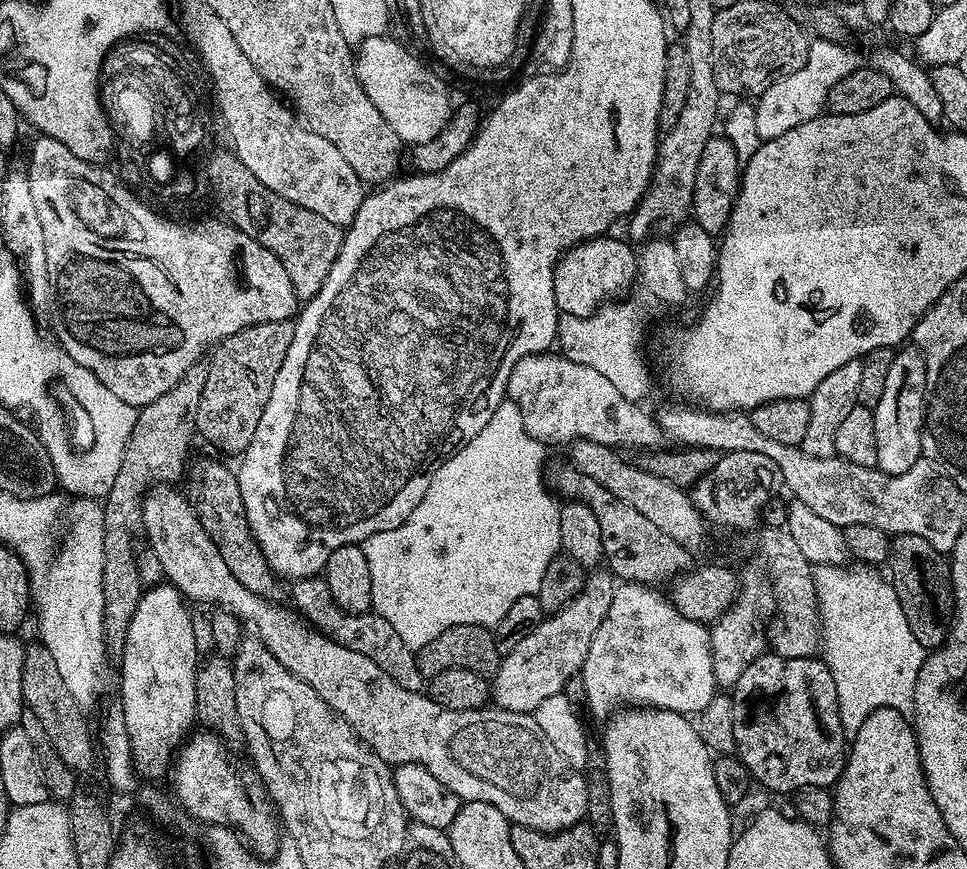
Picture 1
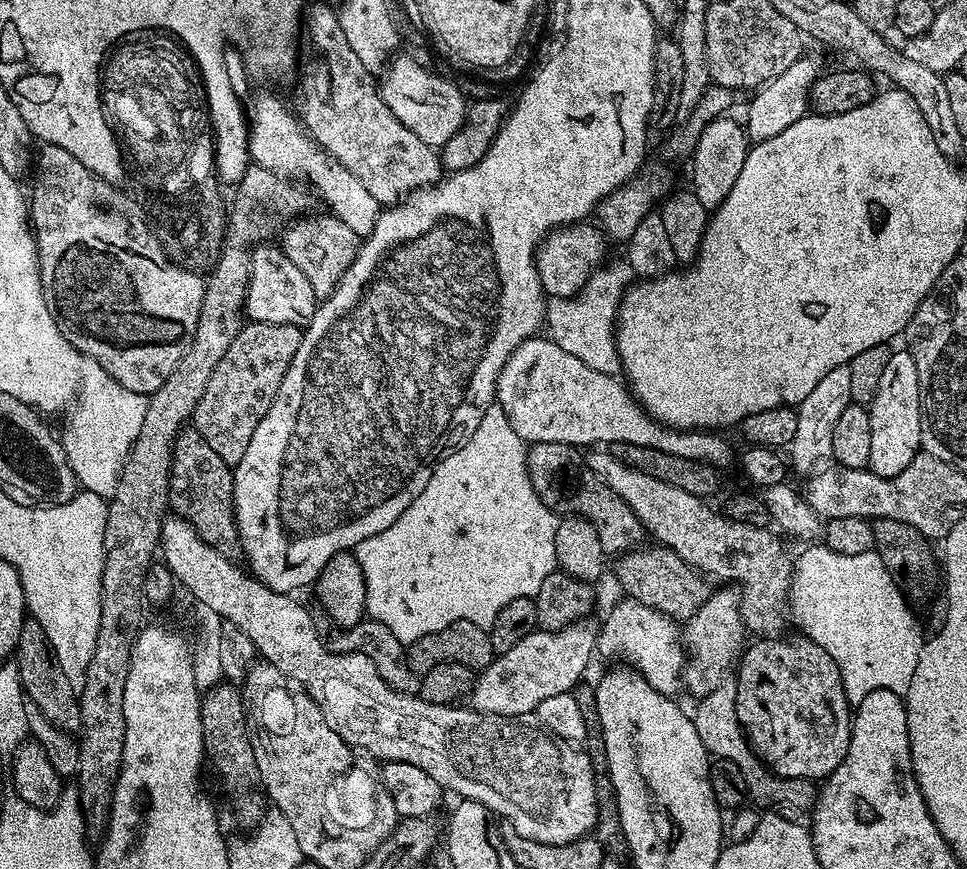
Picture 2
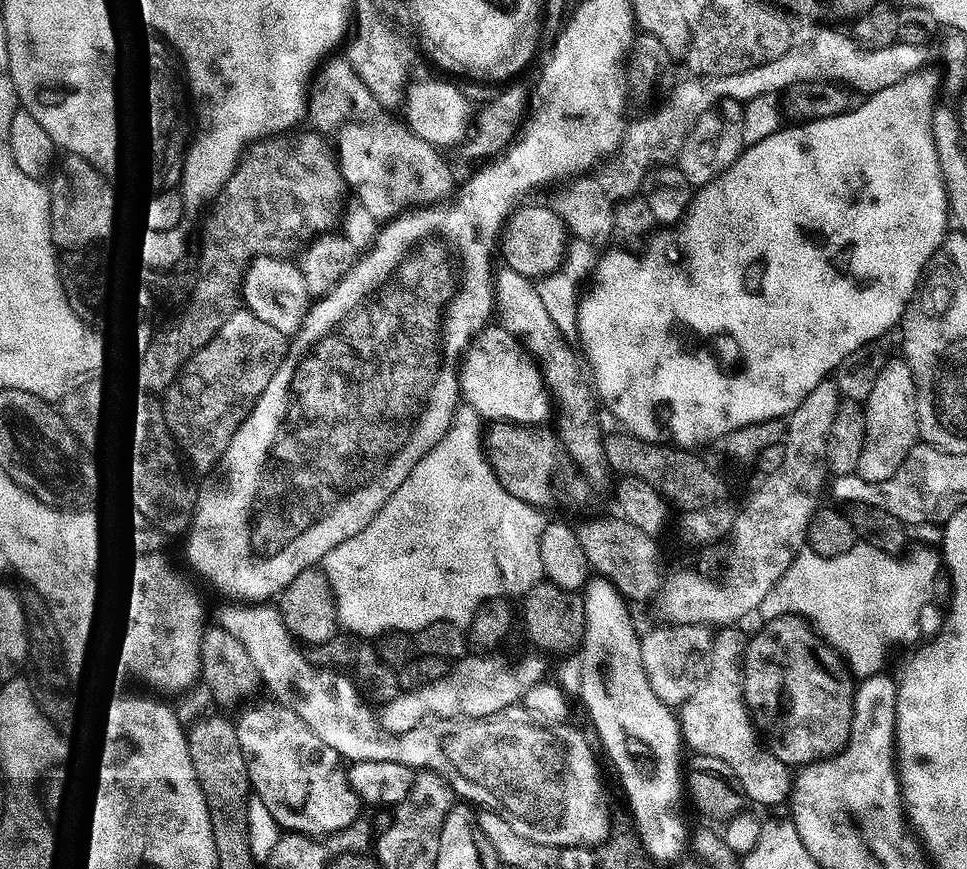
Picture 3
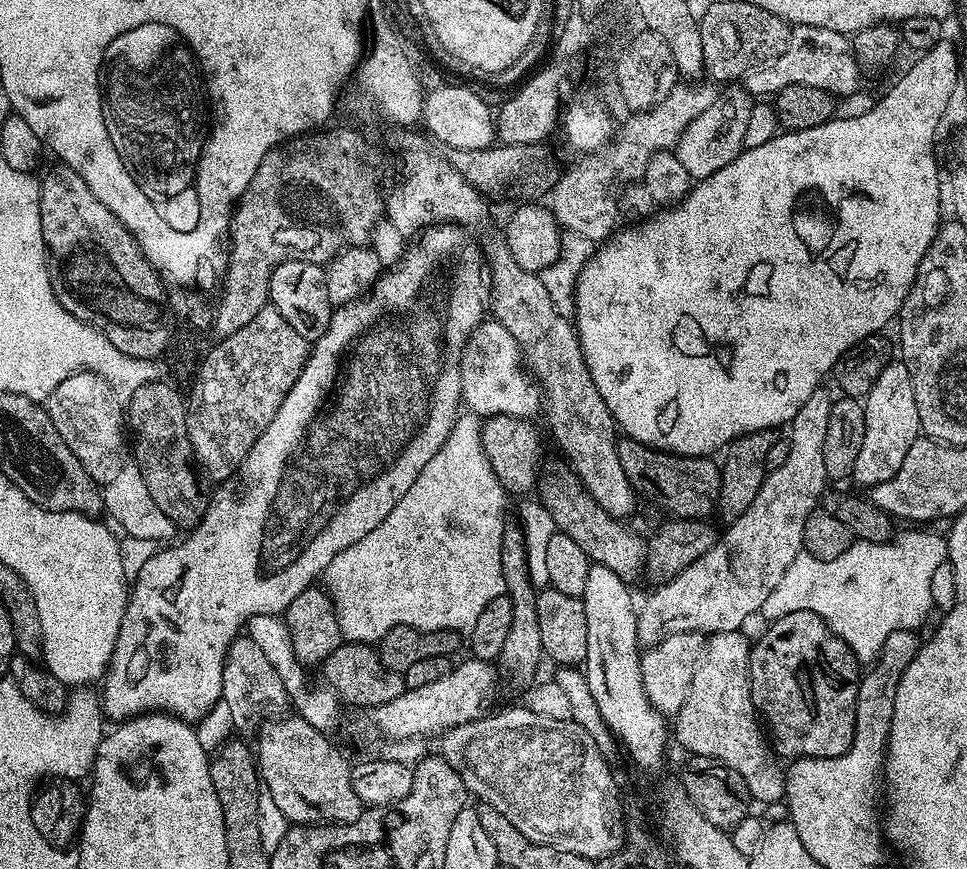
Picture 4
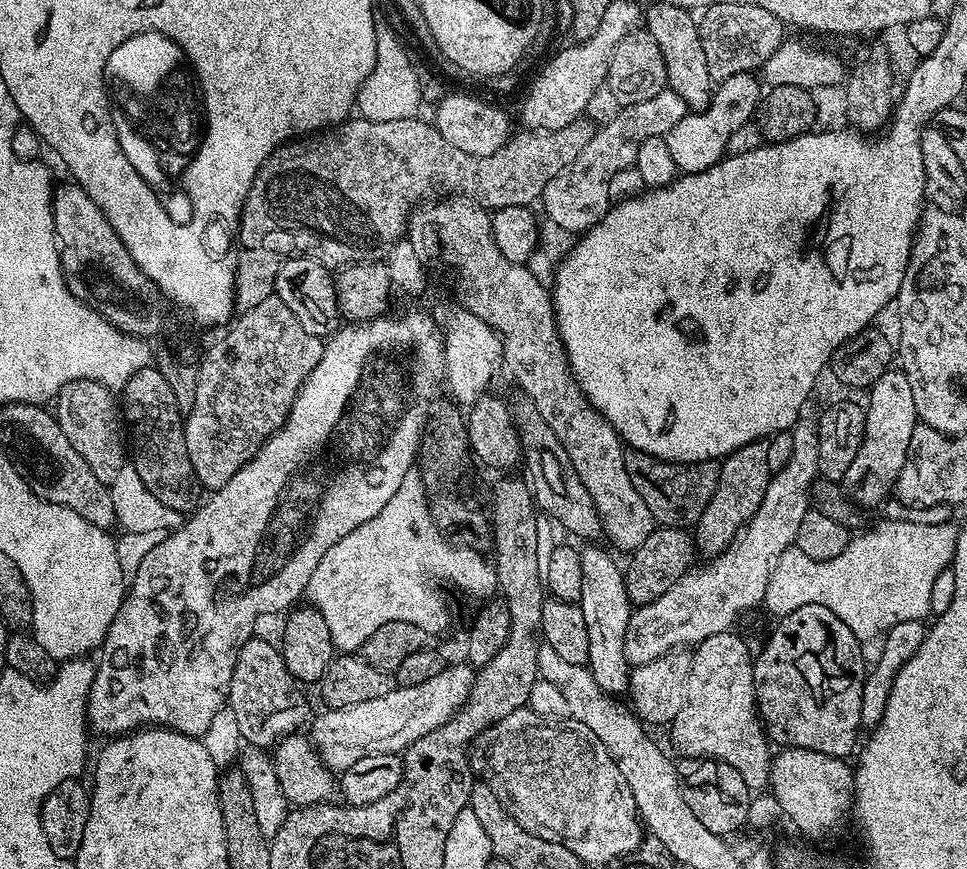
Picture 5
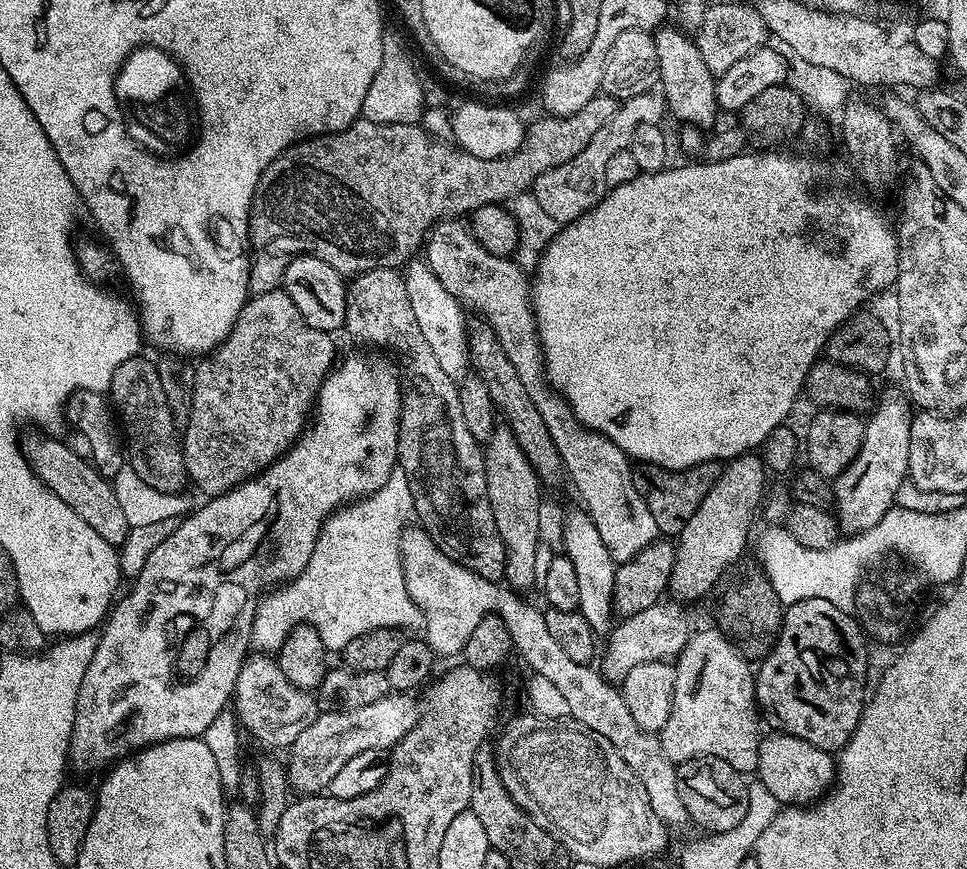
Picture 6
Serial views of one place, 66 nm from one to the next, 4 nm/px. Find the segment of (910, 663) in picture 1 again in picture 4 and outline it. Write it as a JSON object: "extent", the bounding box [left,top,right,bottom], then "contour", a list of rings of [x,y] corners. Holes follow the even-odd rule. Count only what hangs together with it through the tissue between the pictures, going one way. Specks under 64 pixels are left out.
{"extent":[759,532,948,665],"contour":[[[904,532],[899,536],[900,533],[886,544],[854,542],[846,554],[833,560],[819,560],[807,554],[796,556],[786,574],[782,574],[782,582],[770,590],[770,598],[766,598],[759,615],[771,622],[798,610],[818,614],[818,618],[827,622],[829,630],[846,642],[861,665],[871,665],[890,634],[896,630],[919,629],[919,624],[927,618],[932,608],[932,579],[936,576],[936,568],[945,567],[948,558],[948,542],[941,533],[939,536],[936,532]]]}

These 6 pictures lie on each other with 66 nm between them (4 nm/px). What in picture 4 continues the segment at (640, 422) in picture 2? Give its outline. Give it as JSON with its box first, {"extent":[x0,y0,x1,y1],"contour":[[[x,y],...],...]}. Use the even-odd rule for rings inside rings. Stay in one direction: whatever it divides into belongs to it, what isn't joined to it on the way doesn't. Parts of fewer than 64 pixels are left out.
{"extent":[460,318,541,418],"contour":[[[495,318],[480,323],[464,343],[460,354],[460,395],[463,403],[468,403],[467,411],[480,418],[498,414],[532,418],[541,411],[540,389],[522,363],[516,339]]]}

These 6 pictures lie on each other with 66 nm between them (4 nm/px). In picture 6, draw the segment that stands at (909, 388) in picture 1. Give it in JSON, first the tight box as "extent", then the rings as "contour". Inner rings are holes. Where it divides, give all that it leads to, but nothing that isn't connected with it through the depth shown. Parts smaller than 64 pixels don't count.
{"extent":[834,388,914,534],"contour":[[[888,388],[880,396],[880,401],[871,409],[872,417],[867,417],[864,425],[864,441],[858,450],[858,458],[841,476],[834,480],[834,515],[843,531],[848,534],[865,532],[870,526],[878,526],[884,515],[897,503],[896,495],[908,480],[908,459],[910,458],[910,426],[914,415],[914,405],[905,389]]]}

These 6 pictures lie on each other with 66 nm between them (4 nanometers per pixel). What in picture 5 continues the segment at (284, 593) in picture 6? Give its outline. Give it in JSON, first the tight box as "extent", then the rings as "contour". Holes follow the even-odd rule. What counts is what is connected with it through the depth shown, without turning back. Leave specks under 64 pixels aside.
{"extent":[306,474,497,654],"contour":[[[410,474],[402,478],[402,486],[398,486],[394,498],[382,506],[378,515],[350,530],[350,534],[334,542],[334,546],[322,554],[318,570],[310,574],[306,600],[311,607],[319,610],[322,618],[326,618],[333,649],[344,654],[359,650],[366,638],[370,638],[378,626],[386,626],[386,622],[414,622],[414,626],[422,626],[422,630],[436,634],[448,624],[448,604],[440,593],[438,582],[453,584],[479,598],[491,597],[497,591],[495,567],[480,556],[483,555],[477,549],[462,548],[445,540],[432,520],[430,500],[421,477]]]}

